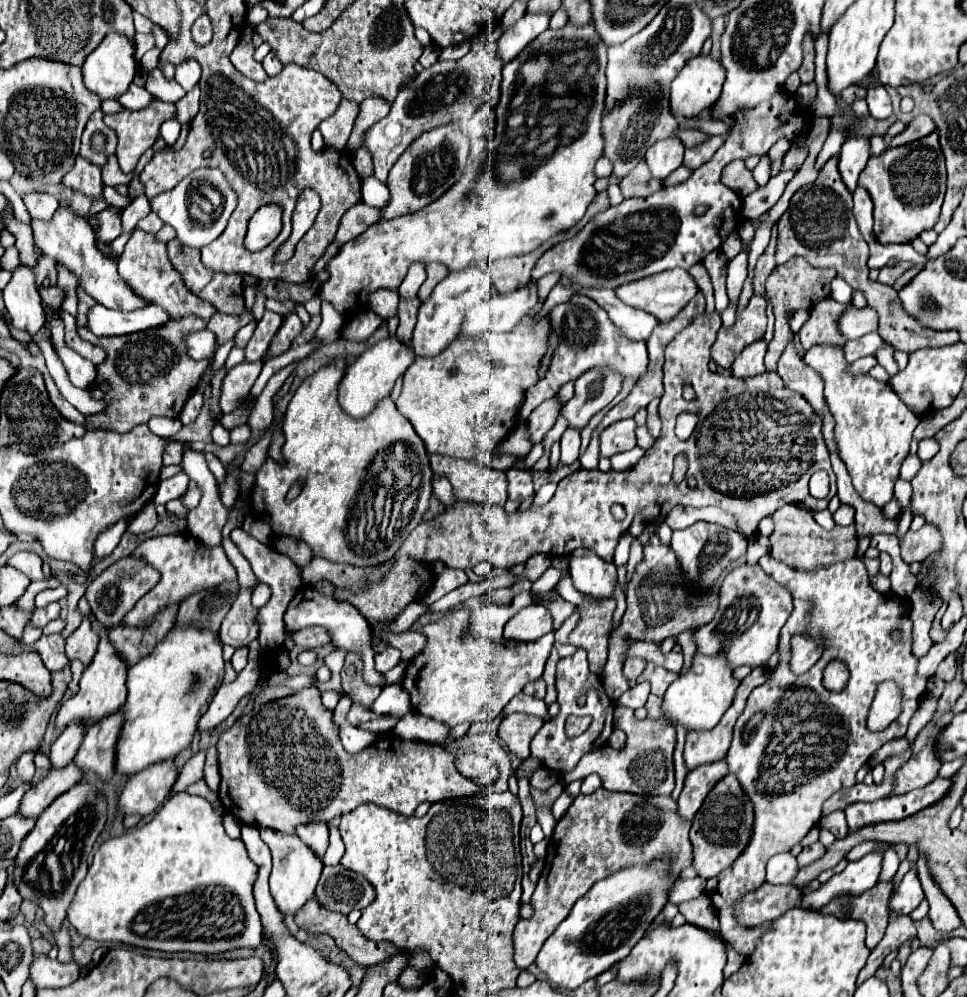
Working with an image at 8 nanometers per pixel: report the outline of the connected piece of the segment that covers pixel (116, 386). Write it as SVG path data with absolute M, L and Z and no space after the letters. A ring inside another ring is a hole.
M183 317L169 321L161 327L151 327L123 337L95 337L89 329L81 327L79 337L101 345L107 351L103 363L97 365L97 387L105 393L105 411L85 415L85 423L91 429L129 431L139 423L147 423L155 415L179 417L187 397L197 387L203 371L208 368L207 359L195 360L187 355L185 339L189 333L201 331L208 323L199 317Z

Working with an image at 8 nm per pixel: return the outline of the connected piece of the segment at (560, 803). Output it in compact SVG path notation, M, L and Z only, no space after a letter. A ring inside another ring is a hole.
M561 793L561 797L555 801L555 805L553 805L553 809L551 809L551 813L553 815L557 815L557 817L561 817L565 811L567 811L567 807L573 803L573 799L569 797L569 793Z

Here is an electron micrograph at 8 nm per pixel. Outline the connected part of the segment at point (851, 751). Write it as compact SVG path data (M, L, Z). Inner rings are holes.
M769 555L761 557L759 565L779 585L785 585L791 591L795 609L787 625L781 629L777 647L779 665L777 669L769 669L767 681L755 687L749 695L745 711L735 723L731 749L725 759L729 773L737 775L743 791L753 803L753 833L739 859L717 877L711 877L705 891L717 911L721 935L743 957L749 957L755 951L759 939L771 931L773 921L743 927L735 917L733 905L765 883L767 859L797 845L807 831L819 823L823 803L839 789L855 785L855 773L885 741L905 735L909 719L917 711L925 693L927 681L915 675L917 659L911 655L911 619L907 617L907 601L885 599L887 595L877 593L871 587L861 557L805 573L791 569ZM897 625L905 631L905 643L895 643L889 635ZM795 633L809 637L821 635L821 639L827 641L825 651L835 651L839 659L847 659L851 671L847 689L833 693L821 683L821 669L831 661L831 655L821 655L821 659L803 675L793 675L789 671L789 639ZM887 679L899 683L903 711L889 727L871 733L867 729L867 713L877 685Z

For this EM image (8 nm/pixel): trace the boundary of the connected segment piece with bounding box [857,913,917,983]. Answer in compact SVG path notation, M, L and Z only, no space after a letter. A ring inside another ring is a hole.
M891 913L891 921L889 921L889 927L887 927L887 933L885 933L885 939L875 947L875 951L871 951L869 959L867 959L867 965L861 969L859 973L859 979L857 981L865 981L869 979L871 975L875 975L875 969L883 963L883 959L895 951L901 943L905 941L911 941L917 935L917 929L913 925L913 919L909 915L903 915L903 913Z

